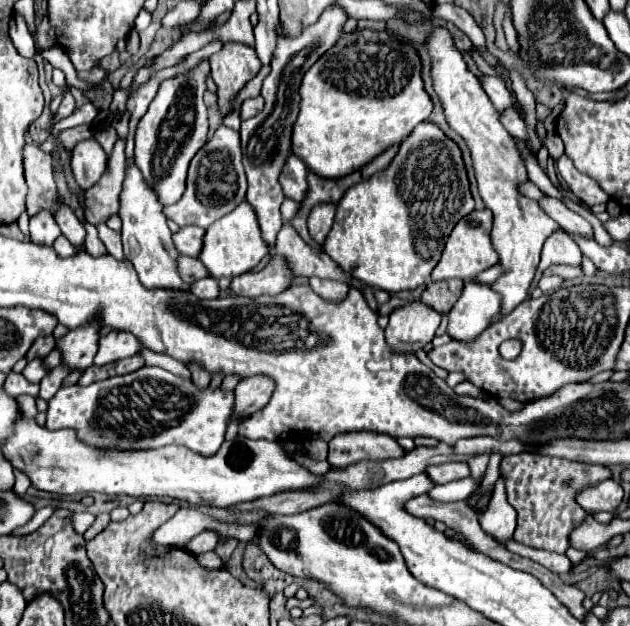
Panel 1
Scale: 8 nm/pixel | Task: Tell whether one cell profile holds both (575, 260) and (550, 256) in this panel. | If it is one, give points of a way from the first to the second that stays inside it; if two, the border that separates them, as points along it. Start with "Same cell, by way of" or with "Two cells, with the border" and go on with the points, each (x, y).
Same cell, by way of (563, 256)

